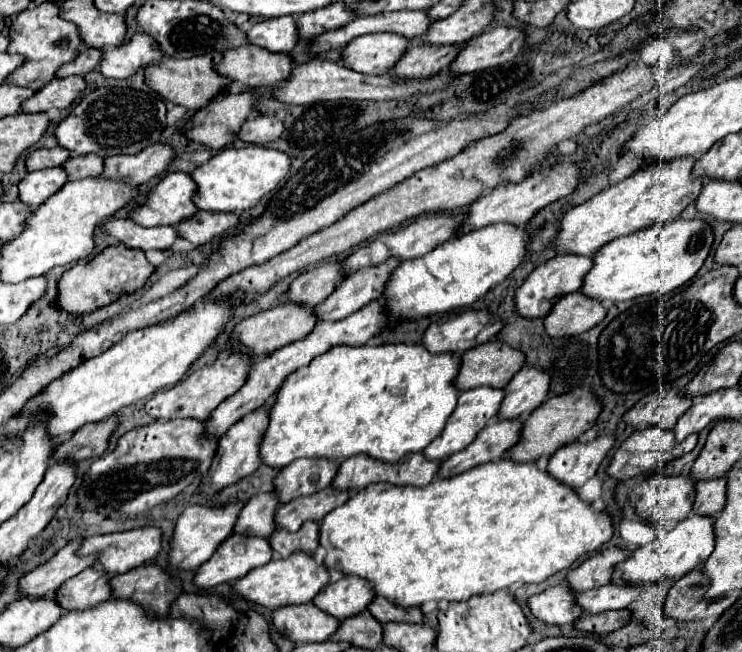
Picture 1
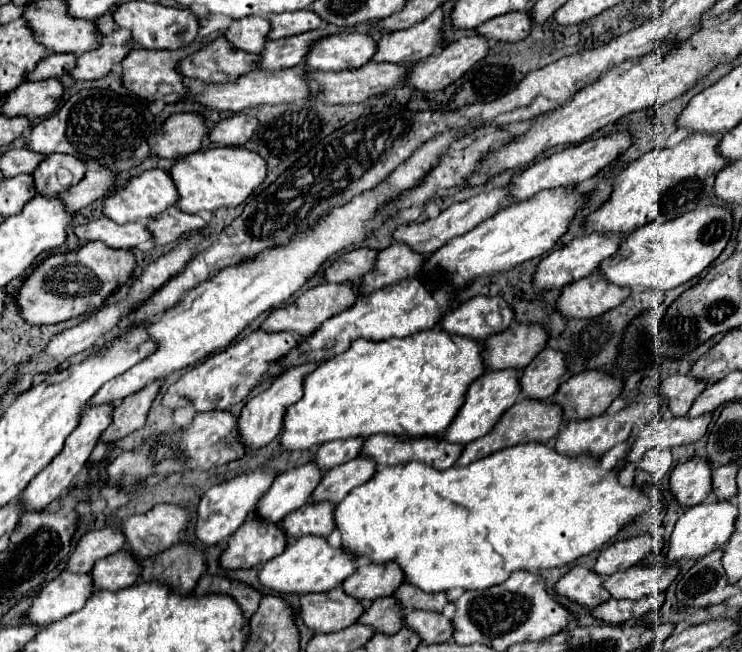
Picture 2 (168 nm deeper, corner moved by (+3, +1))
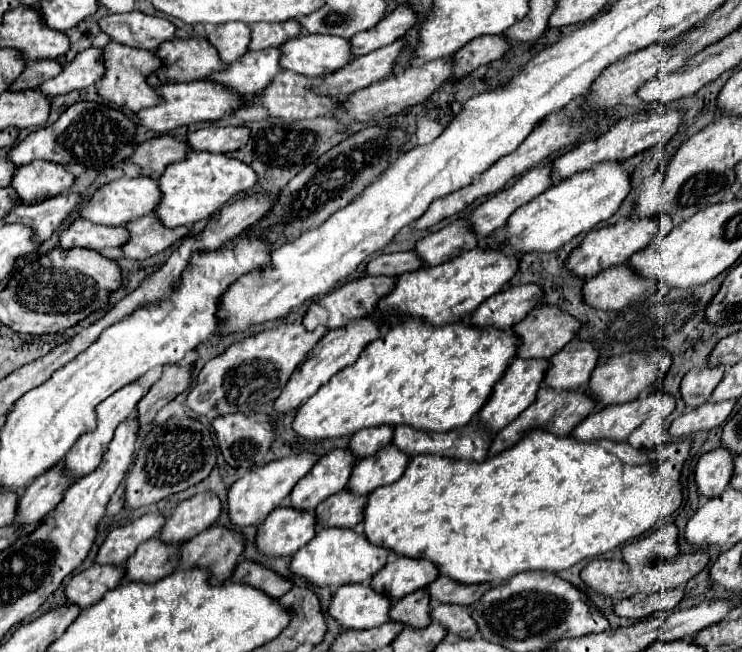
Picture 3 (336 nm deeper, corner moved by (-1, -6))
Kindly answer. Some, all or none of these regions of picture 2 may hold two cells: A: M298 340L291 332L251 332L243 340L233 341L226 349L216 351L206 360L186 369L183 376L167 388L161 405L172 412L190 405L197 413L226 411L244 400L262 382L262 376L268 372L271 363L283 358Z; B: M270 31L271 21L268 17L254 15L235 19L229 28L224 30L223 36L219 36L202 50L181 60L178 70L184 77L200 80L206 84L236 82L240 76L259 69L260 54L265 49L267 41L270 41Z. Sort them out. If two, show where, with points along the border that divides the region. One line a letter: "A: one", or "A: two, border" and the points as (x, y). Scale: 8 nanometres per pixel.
A: one
B: two, border (224, 35), (236, 47), (259, 55)

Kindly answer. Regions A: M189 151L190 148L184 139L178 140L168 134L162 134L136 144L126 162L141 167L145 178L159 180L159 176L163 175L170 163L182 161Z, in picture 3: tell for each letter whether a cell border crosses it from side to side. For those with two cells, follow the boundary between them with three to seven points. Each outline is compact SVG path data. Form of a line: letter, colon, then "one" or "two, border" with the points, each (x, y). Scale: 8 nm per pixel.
A: one

